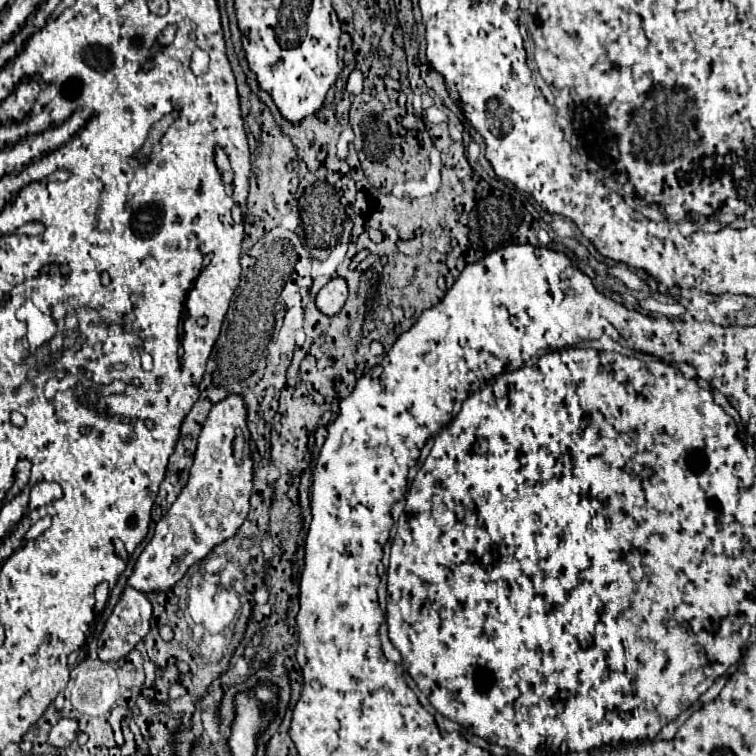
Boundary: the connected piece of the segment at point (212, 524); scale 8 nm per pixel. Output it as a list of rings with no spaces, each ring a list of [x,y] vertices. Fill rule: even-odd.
[[[230,394],[212,406],[198,438],[190,480],[180,492],[178,500],[156,524],[154,538],[140,554],[134,574],[128,578],[132,588],[146,594],[156,590],[170,590],[192,564],[202,560],[216,544],[232,538],[244,524],[250,512],[254,480],[252,450],[250,444],[248,448],[232,448],[232,444],[220,444],[220,440],[250,438],[246,414],[246,402],[240,394]]]

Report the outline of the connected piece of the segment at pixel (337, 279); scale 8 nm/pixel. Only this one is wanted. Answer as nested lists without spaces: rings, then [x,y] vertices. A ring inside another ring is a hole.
[[[334,276],[318,292],[316,304],[318,304],[320,312],[332,316],[332,314],[338,314],[342,310],[346,298],[348,298],[348,284],[346,284],[346,280],[342,276]]]

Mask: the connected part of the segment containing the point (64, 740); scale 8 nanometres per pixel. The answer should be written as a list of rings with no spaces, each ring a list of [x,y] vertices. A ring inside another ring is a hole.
[[[60,720],[52,730],[50,730],[50,744],[54,744],[56,748],[66,748],[74,738],[76,738],[76,730],[78,724],[76,720]]]

